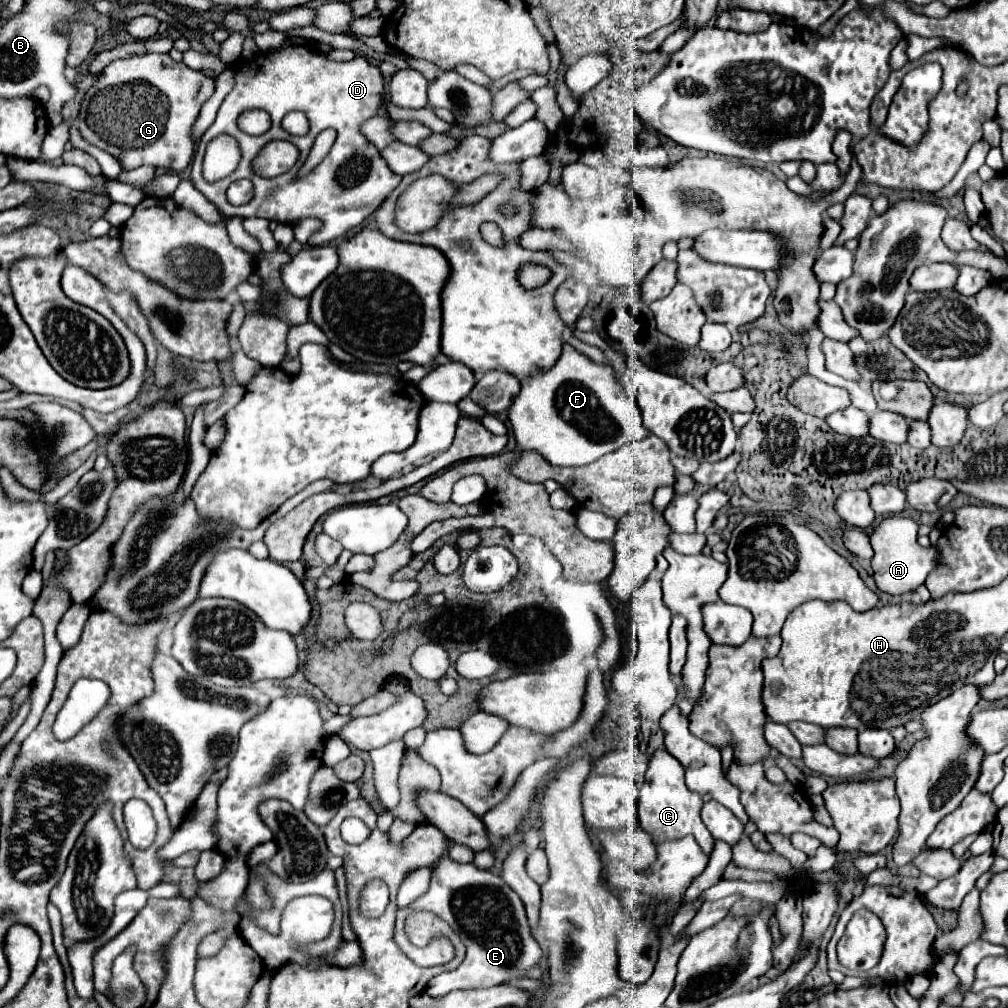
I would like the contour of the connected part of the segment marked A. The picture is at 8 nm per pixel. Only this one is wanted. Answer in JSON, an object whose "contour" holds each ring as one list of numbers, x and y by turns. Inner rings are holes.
{"contour":[[889,516,871,534,871,544,875,550,875,556,871,560,871,566,875,572,873,578,881,592,891,594,891,596,913,592,917,586,925,584,929,572,939,566,939,554,935,556,935,548,919,546,917,528,919,526,911,518]]}

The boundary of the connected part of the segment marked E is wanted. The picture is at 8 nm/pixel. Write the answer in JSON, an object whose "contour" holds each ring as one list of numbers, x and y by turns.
{"contour":[[441,858,433,870,429,892,417,898,407,910,429,910,437,914,459,934,461,942,467,946,465,960,459,964,459,968,431,978,425,988,429,996,445,996,451,990,505,984,523,978,521,972,537,966,543,958,539,944,531,936,519,896,511,892,501,876,489,870,479,870,475,864,457,864,449,858]]}

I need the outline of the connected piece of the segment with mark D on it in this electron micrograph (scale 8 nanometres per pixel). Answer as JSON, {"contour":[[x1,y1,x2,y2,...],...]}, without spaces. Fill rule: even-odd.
{"contour":[[299,44,299,48,289,46,285,50,257,52,251,58,239,58,239,62,235,64,235,86,225,96,215,122,207,128,207,132,201,136,197,144,193,156,191,182,227,218,259,216,275,220,279,224,295,224,303,218,317,218,321,220,323,226,315,234,311,234,309,246,331,244,333,240,345,236,349,230,359,226,367,216,371,216,377,210,377,206,389,196,389,192,395,190,395,186,401,182,401,176,387,168,387,162,381,158,379,150,375,150,373,144,361,134,361,124,377,114,377,110,383,106,383,98,385,98,385,80,379,68,369,60,365,60,363,56,355,56,349,62,335,62,319,50,307,48,307,44],[245,108,263,108,273,120,271,128,261,136,251,136,239,130,237,118,245,112],[293,110,301,110,307,114,311,122,311,130,307,136,291,136,281,128,283,116],[325,128,333,128,337,132,337,140,331,152,307,176,299,178,297,176,299,168,307,160,317,134,323,132],[219,134,231,134,237,138,243,150,243,160,231,176,211,184,205,182,205,178,201,176,201,162,207,142],[273,140,293,142,299,148,301,156,287,174,281,174,277,178,261,178,253,172,251,162,261,152,261,148],[239,178,249,178,253,182,255,196,245,206,231,206,227,202,227,188,231,182]]}

